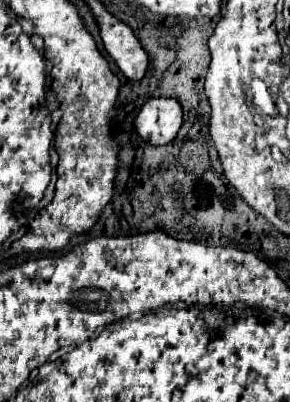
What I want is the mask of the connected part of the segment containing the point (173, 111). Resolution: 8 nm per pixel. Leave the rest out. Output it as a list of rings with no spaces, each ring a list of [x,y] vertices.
[[[149,99],[141,107],[133,125],[137,135],[149,145],[167,145],[181,129],[181,115],[183,111],[177,99]]]

